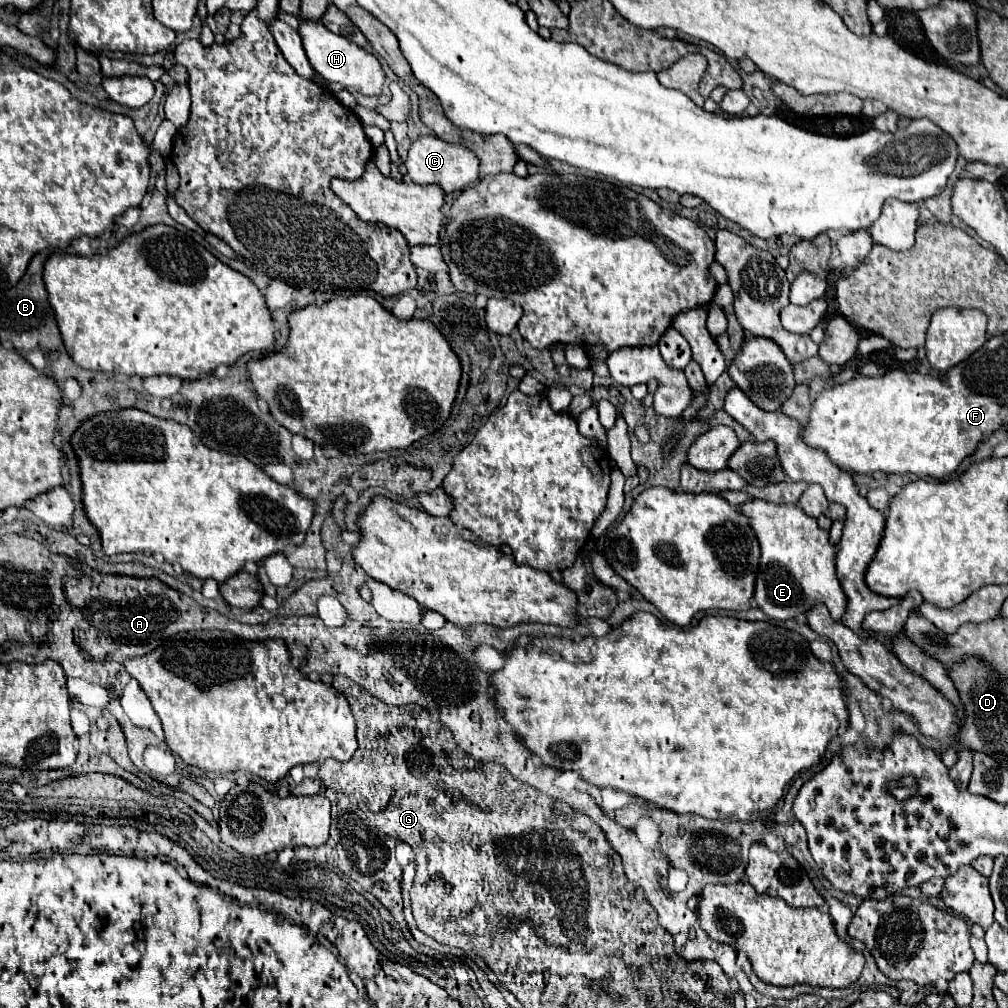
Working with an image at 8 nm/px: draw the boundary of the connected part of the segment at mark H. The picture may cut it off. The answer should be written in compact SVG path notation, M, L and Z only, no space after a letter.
M302 21L300 23L300 37L302 37L304 51L306 51L308 59L310 59L310 65L326 81L342 83L344 89L358 91L358 93L362 93L366 97L380 97L382 95L382 87L386 83L386 75L384 75L382 65L376 59L376 55L366 53L364 49L360 49L358 45L350 43L348 39L344 39L340 35L334 35L322 23L316 25L316 23Z

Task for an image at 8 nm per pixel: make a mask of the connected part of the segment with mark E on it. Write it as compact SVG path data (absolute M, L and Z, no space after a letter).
M752 499L742 503L738 513L748 517L762 549L754 585L754 601L758 607L770 619L792 619L820 601L826 603L832 619L840 619L846 609L846 597L836 577L836 551L828 541L828 531L822 531L816 519L808 517L798 505L774 505Z

